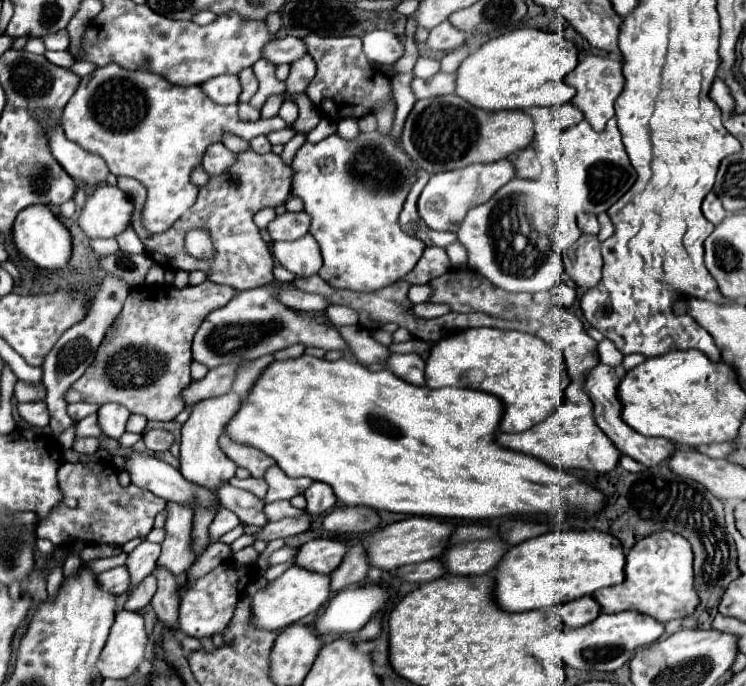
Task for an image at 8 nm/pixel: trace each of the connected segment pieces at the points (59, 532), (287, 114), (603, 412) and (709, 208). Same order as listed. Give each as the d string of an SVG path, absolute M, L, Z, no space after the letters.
M65 462L59 468L59 488L63 500L49 512L37 526L37 538L47 538L53 544L71 544L83 540L87 544L117 544L123 546L133 538L145 538L155 516L167 506L167 502L149 490L141 490L135 484L123 488L117 480L117 468L111 462Z
M285 100L283 106L281 106L281 110L279 110L279 116L281 116L287 124L293 124L293 122L297 120L297 114L299 114L297 104L295 104L293 100Z
M599 364L597 370L591 370L589 372L589 378L585 382L585 390L589 394L589 398L593 400L593 406L595 406L595 418L597 418L597 424L601 428L605 428L605 434L613 440L613 444L625 454L625 456L631 456L633 460L645 464L647 468L653 468L653 466L659 466L663 462L667 462L675 452L675 444L665 440L665 438L653 438L653 436L643 436L639 432L635 432L629 424L623 422L621 418L621 412L623 412L623 404L619 400L619 394L617 394L617 388L621 384L621 376L617 376L617 370L611 368L611 366L605 366L605 364Z
M709 192L707 196L705 196L705 200L703 200L703 216L711 222L711 224L721 224L723 222L723 218L727 216L727 212L725 212L725 208L721 206L721 200L713 194L713 192Z

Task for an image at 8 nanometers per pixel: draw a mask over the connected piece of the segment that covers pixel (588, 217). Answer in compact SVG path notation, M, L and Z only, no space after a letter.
M579 214L577 224L579 224L581 232L585 232L585 234L599 234L599 230L601 230L601 224L595 214Z

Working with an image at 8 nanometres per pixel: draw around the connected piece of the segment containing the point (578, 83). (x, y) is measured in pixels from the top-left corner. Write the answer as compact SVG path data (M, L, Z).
M587 56L577 64L577 68L573 72L569 72L565 76L565 84L573 86L577 90L571 104L585 114L585 120L591 124L591 128L595 132L601 132L605 128L607 120L615 116L613 104L615 104L615 100L619 98L619 94L623 92L623 86L625 86L625 78L621 74L621 68L623 66L621 66L621 62L617 58Z

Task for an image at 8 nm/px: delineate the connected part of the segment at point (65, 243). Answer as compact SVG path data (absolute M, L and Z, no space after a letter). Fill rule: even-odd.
M43 204L27 206L25 210L21 210L17 214L15 224L13 224L13 242L19 250L19 256L25 258L29 264L41 268L41 270L61 268L67 264L67 260L71 256L71 236L67 232L67 228Z

